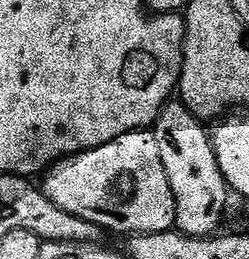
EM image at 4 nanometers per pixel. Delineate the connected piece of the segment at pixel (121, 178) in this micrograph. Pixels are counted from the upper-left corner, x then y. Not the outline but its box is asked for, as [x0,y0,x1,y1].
[43,130,176,237]

